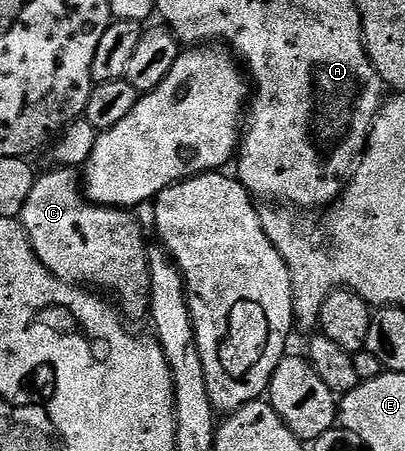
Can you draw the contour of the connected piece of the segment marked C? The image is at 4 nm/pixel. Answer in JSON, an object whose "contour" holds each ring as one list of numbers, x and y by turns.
{"contour":[[54,170,48,175,40,174,36,178,33,193,29,193,29,201,25,201,21,222,31,242,31,250,50,275,56,275,58,279,66,279,76,285,92,283,87,285,92,288,100,287,95,288,100,292,112,291,119,298,118,306,124,316,132,315,139,319,143,315,144,318,149,311,151,278,147,268,149,240,143,236,142,225,131,216,134,214,130,210,121,207,98,207,86,199,80,176,74,170]]}

